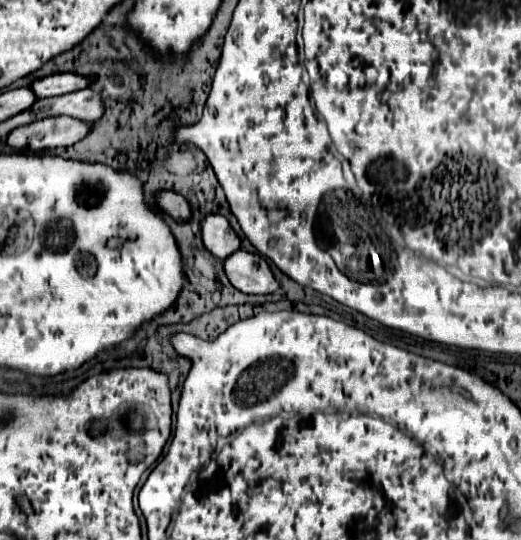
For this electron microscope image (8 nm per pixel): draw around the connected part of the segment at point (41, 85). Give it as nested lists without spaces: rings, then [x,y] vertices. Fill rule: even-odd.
[[[54,73],[42,79],[36,79],[30,89],[34,91],[36,99],[46,99],[46,97],[58,97],[58,95],[66,95],[78,89],[88,87],[86,77],[78,77],[74,73]]]

